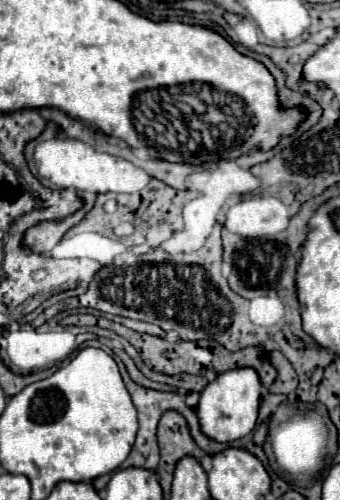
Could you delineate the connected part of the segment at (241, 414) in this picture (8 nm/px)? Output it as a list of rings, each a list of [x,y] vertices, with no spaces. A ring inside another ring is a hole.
[[[236,367],[226,373],[220,373],[212,383],[206,385],[206,389],[200,395],[200,403],[196,407],[202,431],[206,431],[210,439],[220,443],[228,443],[248,435],[258,419],[258,407],[262,397],[260,391],[262,391],[260,377],[252,367]]]

